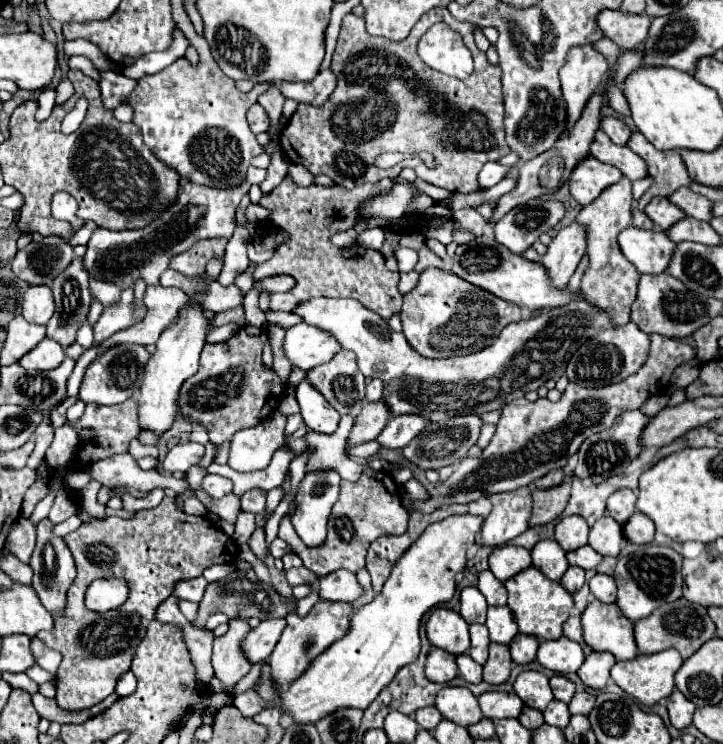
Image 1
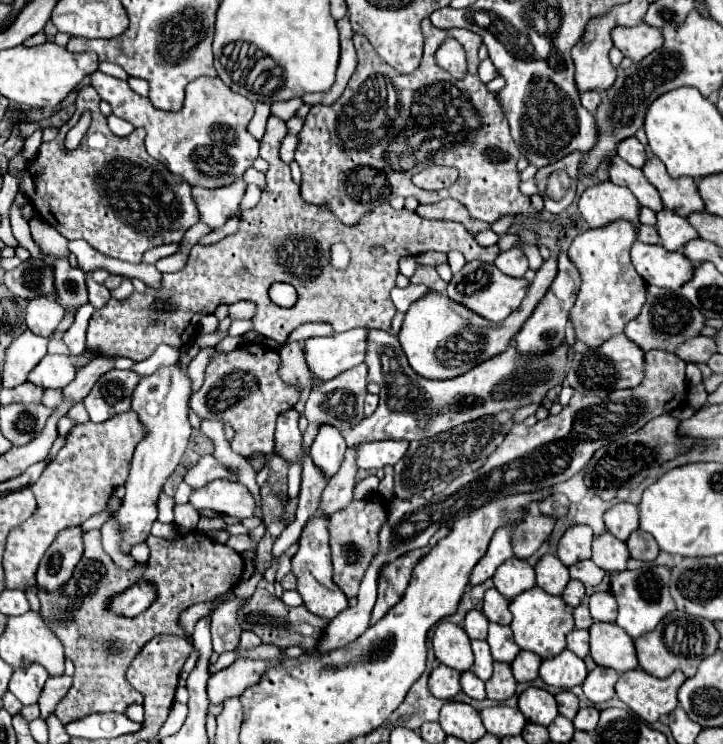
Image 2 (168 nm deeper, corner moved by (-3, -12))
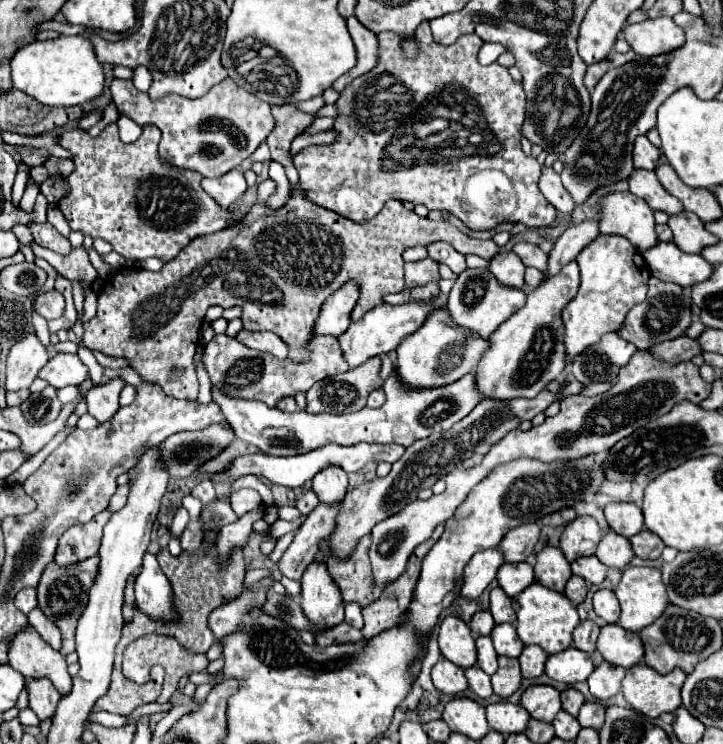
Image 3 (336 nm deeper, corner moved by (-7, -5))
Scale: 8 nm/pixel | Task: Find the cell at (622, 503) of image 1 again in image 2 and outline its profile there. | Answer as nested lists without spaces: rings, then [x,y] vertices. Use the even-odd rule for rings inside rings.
[[[619,502],[605,512],[603,522],[611,534],[615,534],[619,540],[625,542],[629,534],[639,528],[639,510],[635,504]]]

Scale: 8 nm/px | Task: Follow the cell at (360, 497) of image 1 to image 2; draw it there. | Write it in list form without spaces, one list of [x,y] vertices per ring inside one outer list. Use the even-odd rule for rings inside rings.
[[[379,498],[373,500],[353,500],[343,512],[335,512],[333,516],[333,582],[343,590],[347,598],[357,596],[363,572],[375,556],[375,548],[379,546],[379,528],[387,520],[387,510]]]

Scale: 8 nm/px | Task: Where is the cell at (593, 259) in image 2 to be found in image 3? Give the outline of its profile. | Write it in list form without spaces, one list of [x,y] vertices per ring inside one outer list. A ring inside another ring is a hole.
[[[599,235],[587,249],[579,253],[575,259],[581,269],[581,287],[575,299],[563,309],[563,325],[565,325],[565,349],[573,359],[589,345],[597,343],[603,333],[619,331],[625,321],[625,315],[647,295],[647,281],[651,277],[643,255],[627,243],[625,237],[607,237]]]

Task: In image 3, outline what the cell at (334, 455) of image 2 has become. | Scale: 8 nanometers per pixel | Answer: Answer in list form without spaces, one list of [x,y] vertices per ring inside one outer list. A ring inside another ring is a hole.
[[[327,465],[327,469],[321,469],[321,473],[313,479],[313,489],[323,503],[337,503],[347,493],[347,473],[339,469],[337,465]]]

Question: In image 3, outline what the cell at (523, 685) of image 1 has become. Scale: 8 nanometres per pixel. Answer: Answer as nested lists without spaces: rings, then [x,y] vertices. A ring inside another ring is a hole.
[[[531,685],[521,697],[521,705],[529,711],[533,719],[551,723],[561,709],[559,691],[551,685]]]

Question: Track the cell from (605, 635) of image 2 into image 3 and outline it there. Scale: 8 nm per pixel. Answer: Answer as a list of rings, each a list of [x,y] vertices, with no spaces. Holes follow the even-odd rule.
[[[615,623],[601,627],[599,639],[597,639],[597,651],[611,665],[619,665],[625,669],[643,661],[643,643],[639,635]]]

